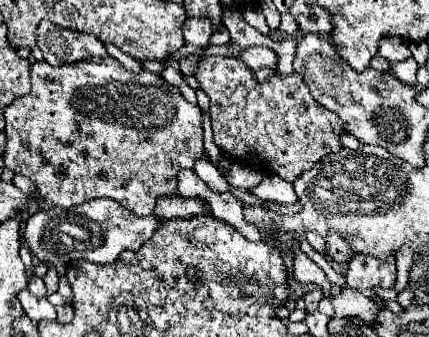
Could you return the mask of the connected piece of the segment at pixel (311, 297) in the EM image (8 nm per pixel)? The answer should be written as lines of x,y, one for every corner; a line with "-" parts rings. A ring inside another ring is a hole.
314,289
314,291
308,291
304,295
304,303
306,303
306,311
316,311
318,309
318,301
322,299
322,289

